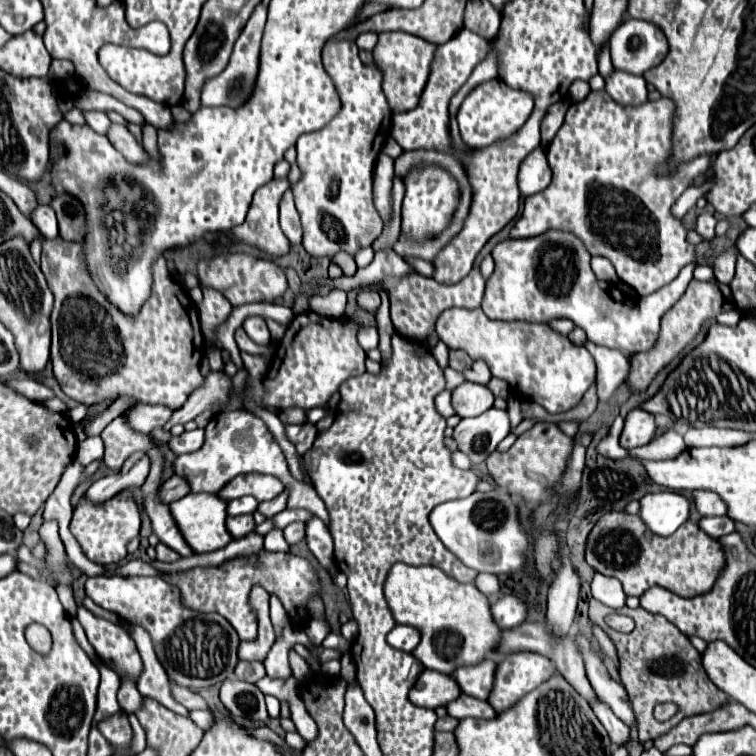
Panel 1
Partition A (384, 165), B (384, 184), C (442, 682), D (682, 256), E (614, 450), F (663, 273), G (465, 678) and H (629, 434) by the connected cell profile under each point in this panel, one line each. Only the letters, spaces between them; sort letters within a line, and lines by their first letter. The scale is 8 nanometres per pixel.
A B
C
D F
E
G
H

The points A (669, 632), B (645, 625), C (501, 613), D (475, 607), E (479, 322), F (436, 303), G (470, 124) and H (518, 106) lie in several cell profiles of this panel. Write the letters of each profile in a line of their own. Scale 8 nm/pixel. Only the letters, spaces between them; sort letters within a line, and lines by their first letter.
A B
C
D
E
F
G H

